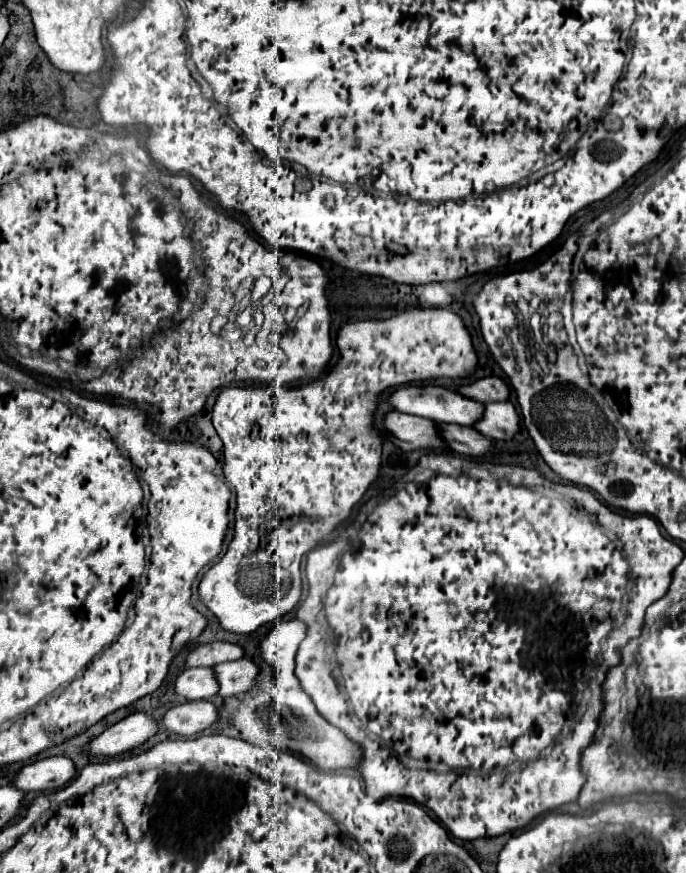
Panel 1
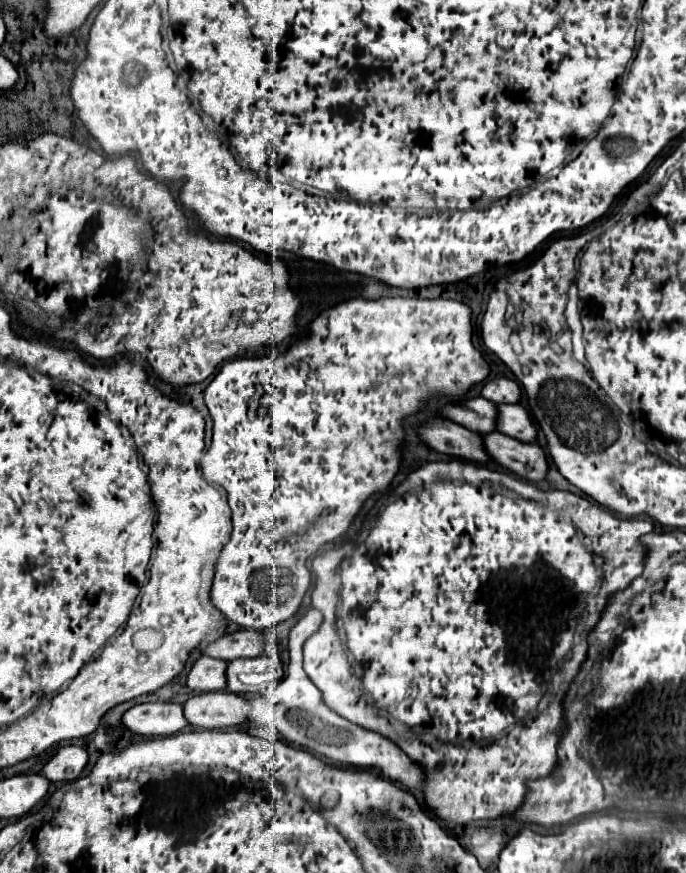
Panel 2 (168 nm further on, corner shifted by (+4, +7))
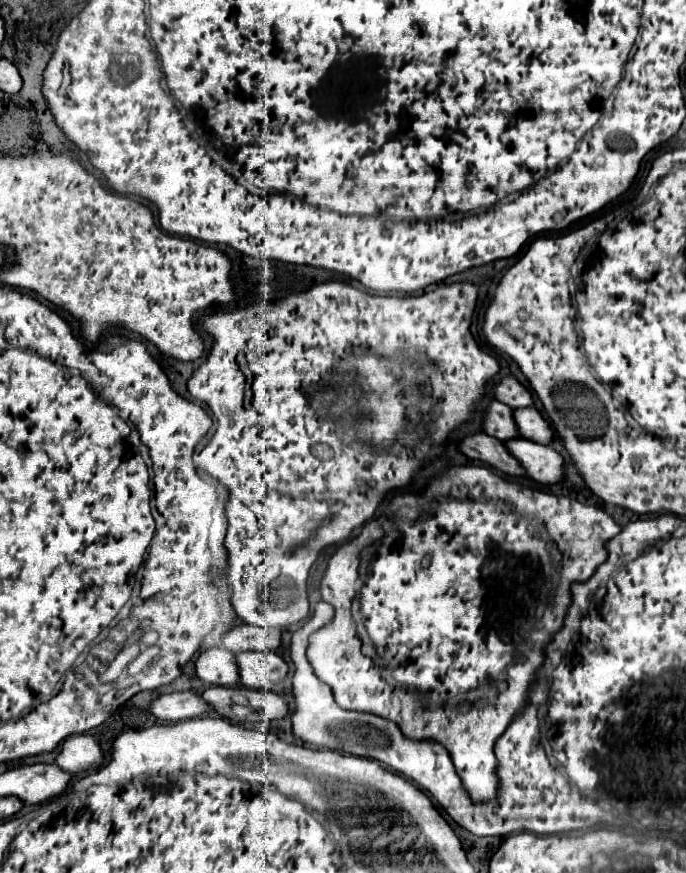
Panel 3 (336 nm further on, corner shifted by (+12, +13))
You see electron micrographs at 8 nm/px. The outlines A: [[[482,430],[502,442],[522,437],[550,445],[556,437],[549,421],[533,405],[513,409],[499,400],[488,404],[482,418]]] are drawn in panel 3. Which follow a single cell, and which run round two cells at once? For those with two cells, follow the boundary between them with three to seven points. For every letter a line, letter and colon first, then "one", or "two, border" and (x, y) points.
A: two, border (513, 409), (512, 418), (519, 436)

